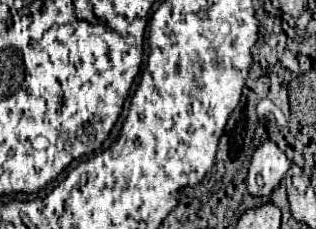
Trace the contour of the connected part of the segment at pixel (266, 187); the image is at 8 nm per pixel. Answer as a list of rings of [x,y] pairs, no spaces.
[[[263,141],[251,157],[251,167],[247,177],[249,195],[269,197],[281,185],[289,167],[291,161],[279,147],[273,141]]]

